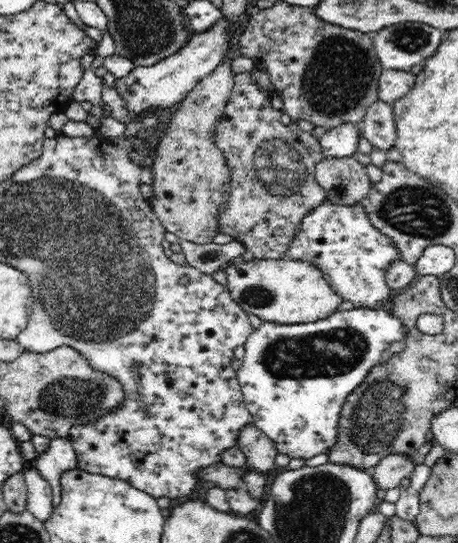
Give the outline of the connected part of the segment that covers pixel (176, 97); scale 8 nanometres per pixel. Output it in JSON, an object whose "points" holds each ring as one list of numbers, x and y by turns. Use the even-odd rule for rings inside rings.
{"points":[[223,16,217,21,214,28,207,32,196,32,188,44,174,55,166,59,161,59,157,64,150,67,134,66,128,75,116,78,115,89,124,99,126,109,131,117,142,117,153,111,160,111,166,107,174,107,182,101,193,87,221,62,228,49,228,33,232,29,228,28]]}

